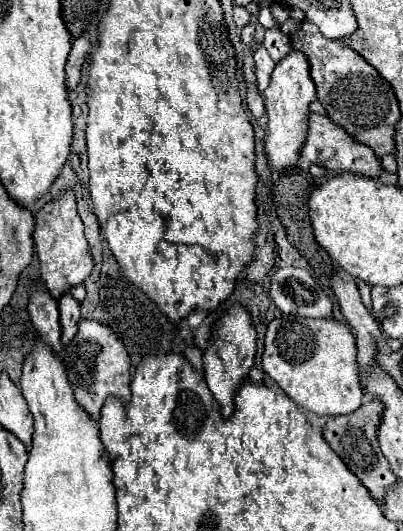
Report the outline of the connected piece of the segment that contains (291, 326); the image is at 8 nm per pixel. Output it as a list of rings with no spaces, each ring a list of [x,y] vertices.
[[[282,315],[270,321],[264,339],[262,367],[304,411],[328,417],[346,415],[362,405],[362,387],[356,363],[356,337],[336,319],[306,319]]]

